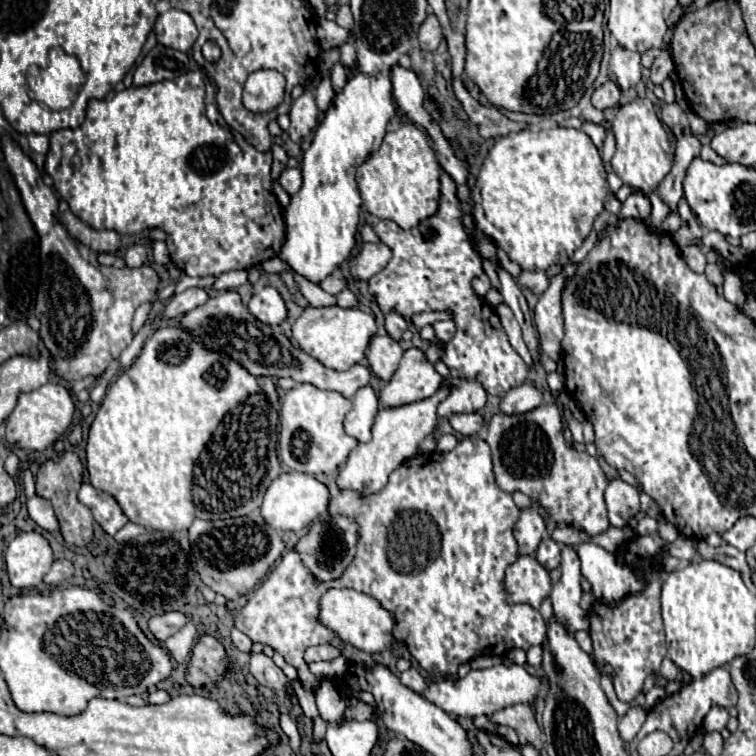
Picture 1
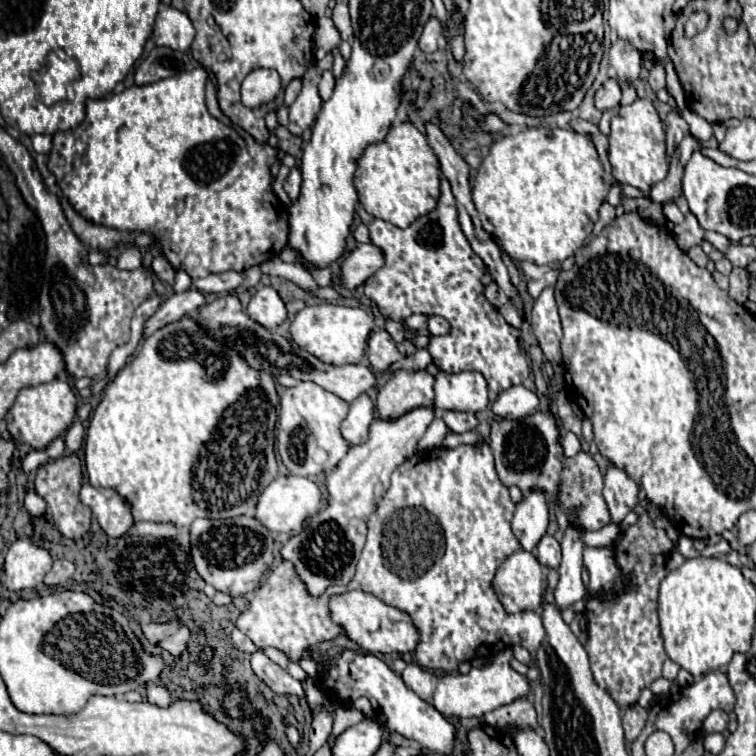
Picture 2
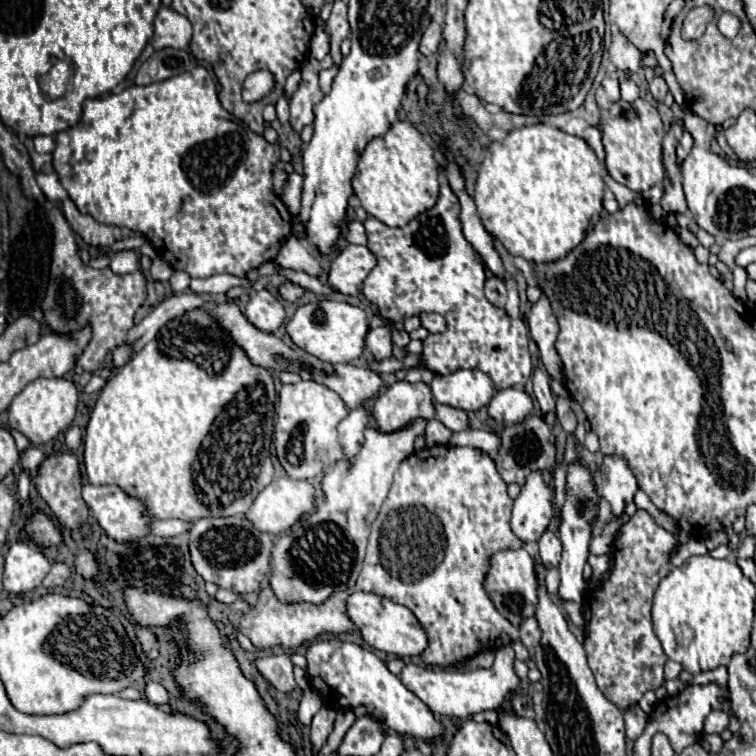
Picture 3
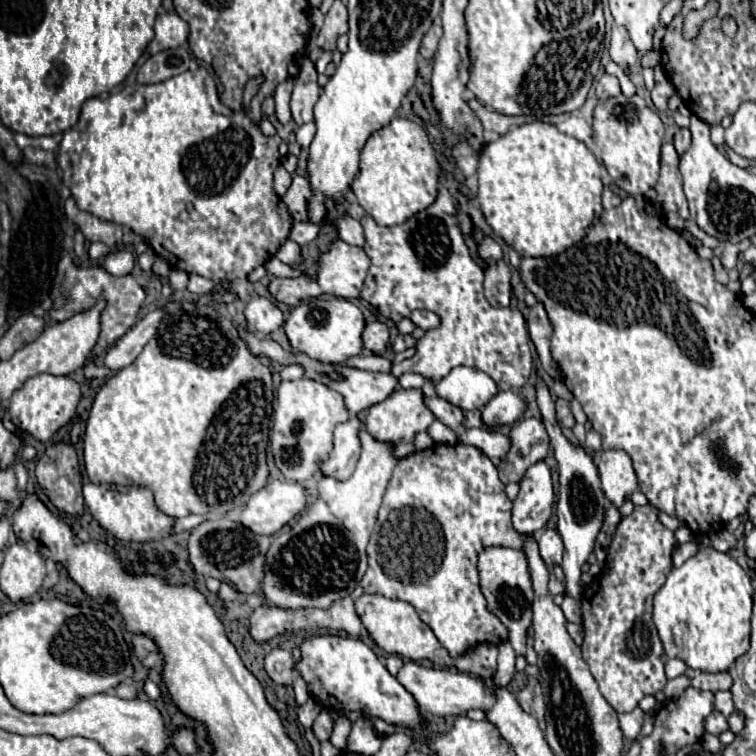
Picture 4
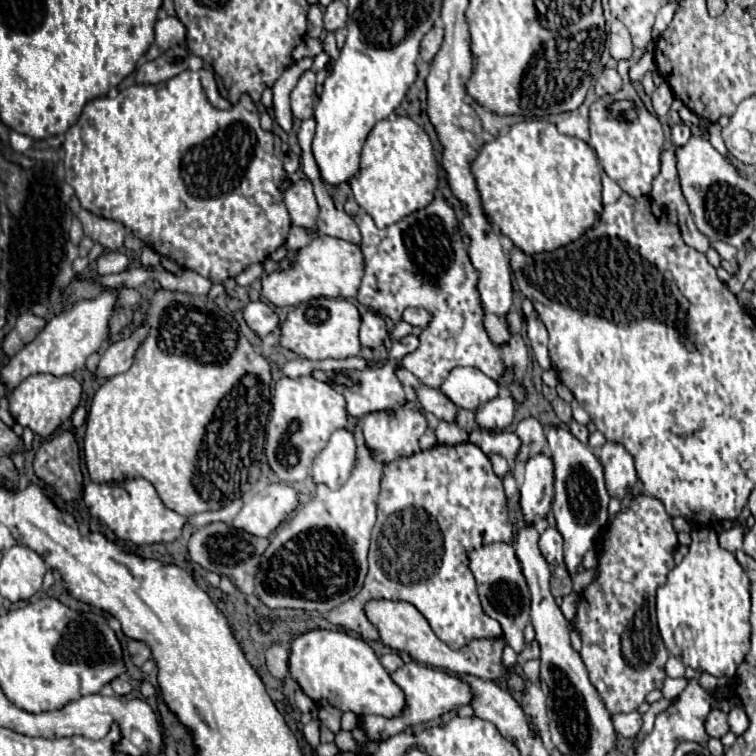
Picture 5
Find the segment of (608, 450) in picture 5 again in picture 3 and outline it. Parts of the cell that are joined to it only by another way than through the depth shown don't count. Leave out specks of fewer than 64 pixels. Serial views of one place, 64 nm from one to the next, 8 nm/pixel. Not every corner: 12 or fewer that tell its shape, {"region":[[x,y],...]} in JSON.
{"region":[[604,456],[600,494],[622,516],[638,482],[626,458]]}

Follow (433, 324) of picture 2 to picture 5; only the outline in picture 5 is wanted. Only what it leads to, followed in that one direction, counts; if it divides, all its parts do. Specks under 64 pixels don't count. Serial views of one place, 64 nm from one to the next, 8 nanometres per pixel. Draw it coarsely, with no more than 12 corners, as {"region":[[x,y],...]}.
{"region":[[408,308],[402,320],[424,328],[430,314],[424,308]]}

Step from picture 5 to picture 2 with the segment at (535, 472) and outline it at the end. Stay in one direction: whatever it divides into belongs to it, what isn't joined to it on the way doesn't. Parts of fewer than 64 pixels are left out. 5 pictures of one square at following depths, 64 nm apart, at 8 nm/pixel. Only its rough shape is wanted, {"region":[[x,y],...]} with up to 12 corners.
{"region":[[530,490],[516,504],[512,532],[532,550],[548,528],[548,496]]}

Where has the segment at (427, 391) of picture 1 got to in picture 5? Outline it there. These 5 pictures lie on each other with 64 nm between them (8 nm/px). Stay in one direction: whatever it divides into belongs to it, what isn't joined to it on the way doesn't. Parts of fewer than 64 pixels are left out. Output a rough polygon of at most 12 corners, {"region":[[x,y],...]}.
{"region":[[416,402],[368,414],[364,442],[376,462],[420,452],[426,416]]}

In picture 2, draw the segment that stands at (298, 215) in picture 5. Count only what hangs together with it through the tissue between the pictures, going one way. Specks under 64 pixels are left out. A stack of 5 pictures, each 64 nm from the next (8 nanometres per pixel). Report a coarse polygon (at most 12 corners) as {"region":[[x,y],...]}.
{"region":[[296,168],[284,180],[284,190],[292,202],[300,196],[302,176]]}

